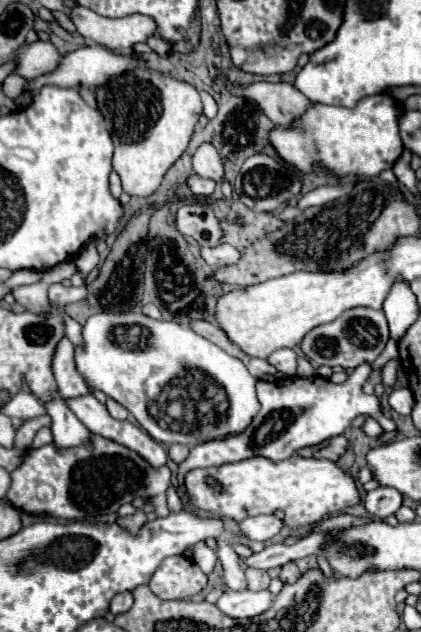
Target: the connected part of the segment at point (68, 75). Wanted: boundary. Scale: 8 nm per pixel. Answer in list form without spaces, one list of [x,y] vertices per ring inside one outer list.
[[[90,45],[90,47],[82,47],[82,49],[76,49],[76,51],[68,53],[68,55],[64,55],[60,65],[58,65],[58,69],[54,73],[42,75],[42,77],[30,81],[26,89],[34,95],[36,91],[40,91],[40,87],[44,87],[48,83],[50,85],[58,85],[58,87],[80,87],[80,85],[84,85],[84,87],[100,87],[106,81],[110,81],[112,77],[132,69],[134,63],[138,63],[138,59],[132,59],[132,57],[126,57],[126,55],[118,55],[118,53],[114,53],[114,51],[106,49],[106,47],[100,47],[100,45]]]

